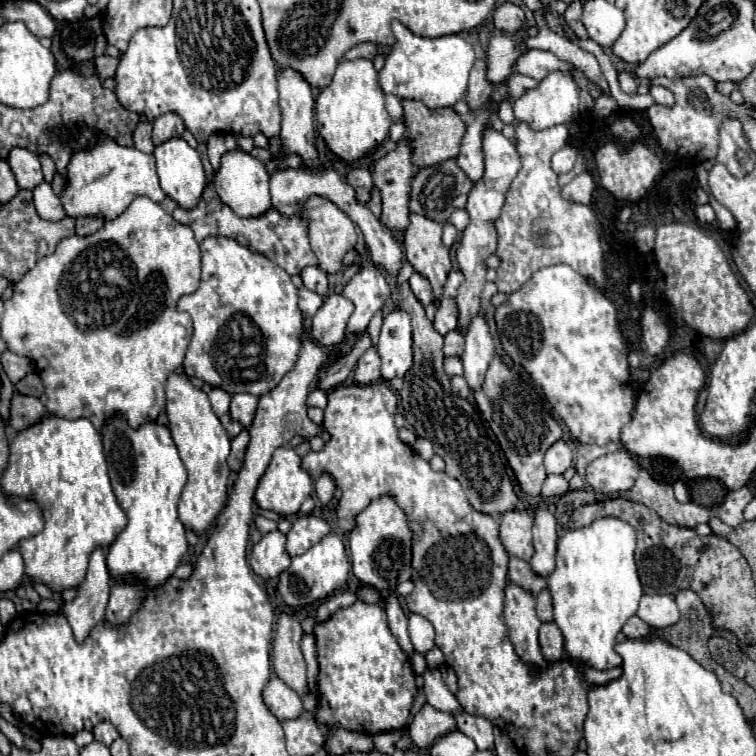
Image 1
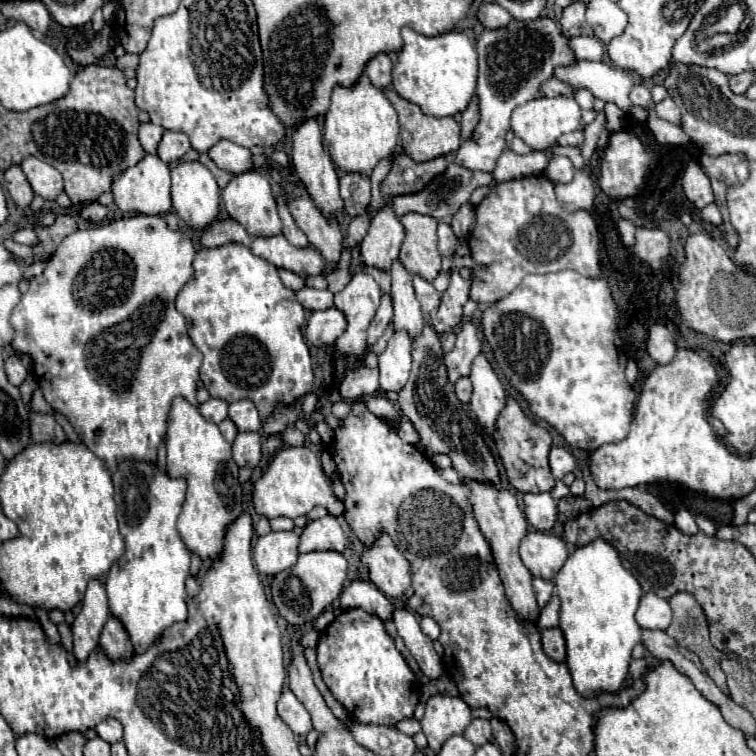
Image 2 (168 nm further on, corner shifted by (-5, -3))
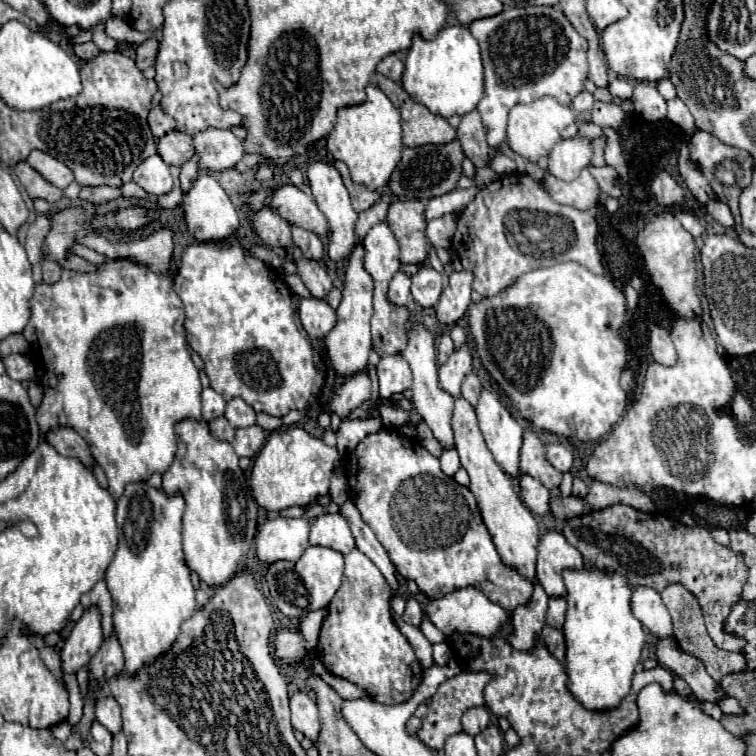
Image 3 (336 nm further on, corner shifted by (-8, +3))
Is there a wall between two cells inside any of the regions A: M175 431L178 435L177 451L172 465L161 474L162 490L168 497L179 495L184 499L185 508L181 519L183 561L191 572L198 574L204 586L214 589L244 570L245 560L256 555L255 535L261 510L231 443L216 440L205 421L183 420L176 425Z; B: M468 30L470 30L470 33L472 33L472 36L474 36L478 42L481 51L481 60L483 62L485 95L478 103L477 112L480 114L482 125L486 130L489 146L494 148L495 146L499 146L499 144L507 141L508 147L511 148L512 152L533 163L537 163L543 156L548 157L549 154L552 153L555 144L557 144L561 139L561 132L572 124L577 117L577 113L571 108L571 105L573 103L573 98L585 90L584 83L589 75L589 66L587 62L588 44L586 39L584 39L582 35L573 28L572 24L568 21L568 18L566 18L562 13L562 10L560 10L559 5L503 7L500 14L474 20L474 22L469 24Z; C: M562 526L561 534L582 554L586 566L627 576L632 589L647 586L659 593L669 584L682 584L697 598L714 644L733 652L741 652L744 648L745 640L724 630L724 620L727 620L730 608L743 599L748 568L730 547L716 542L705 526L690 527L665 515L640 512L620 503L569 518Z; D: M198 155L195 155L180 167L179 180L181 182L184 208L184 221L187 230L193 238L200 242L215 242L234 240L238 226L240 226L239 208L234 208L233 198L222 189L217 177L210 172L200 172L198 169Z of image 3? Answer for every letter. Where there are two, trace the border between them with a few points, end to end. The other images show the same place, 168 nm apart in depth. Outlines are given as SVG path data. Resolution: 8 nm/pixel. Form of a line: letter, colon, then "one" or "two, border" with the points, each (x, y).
A: one
B: two, border (570, 107), (549, 95), (531, 102), (517, 103), (507, 115), (507, 140)
C: one
D: two, border (200, 172), (191, 182), (188, 191), (183, 194)

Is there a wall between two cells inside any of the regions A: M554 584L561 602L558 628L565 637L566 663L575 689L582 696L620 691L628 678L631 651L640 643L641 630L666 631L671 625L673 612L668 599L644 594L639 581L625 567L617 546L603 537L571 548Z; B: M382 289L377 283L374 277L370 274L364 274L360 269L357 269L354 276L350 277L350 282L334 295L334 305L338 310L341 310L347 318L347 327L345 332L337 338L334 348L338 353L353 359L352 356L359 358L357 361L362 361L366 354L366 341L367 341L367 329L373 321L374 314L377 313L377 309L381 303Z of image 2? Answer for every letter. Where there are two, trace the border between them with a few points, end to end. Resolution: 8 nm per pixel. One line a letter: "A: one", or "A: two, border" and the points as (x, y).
A: two, border (644, 594), (640, 598), (634, 614), (636, 622), (642, 628)
B: one

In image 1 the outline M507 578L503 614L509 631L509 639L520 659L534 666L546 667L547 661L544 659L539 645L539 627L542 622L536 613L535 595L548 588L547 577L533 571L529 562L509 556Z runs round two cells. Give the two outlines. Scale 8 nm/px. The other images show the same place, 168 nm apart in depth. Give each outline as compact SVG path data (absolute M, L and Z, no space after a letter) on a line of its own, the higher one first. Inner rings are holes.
M509 556L507 578L524 587L524 589L531 591L533 595L538 595L543 589L548 588L547 577L538 575L530 567L529 562L517 557Z
M507 579L503 609L509 639L520 659L534 666L546 667L539 645L542 622L536 613L535 595Z

